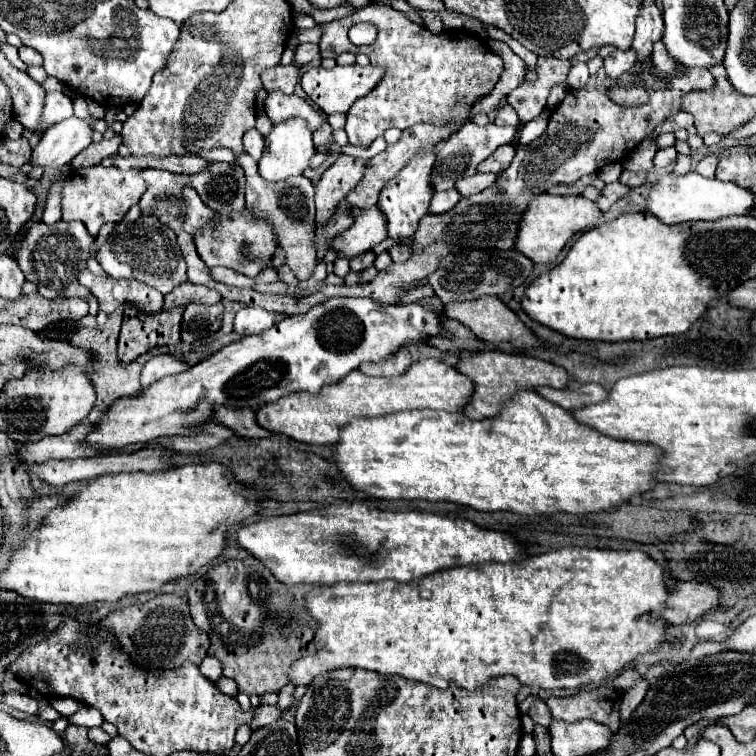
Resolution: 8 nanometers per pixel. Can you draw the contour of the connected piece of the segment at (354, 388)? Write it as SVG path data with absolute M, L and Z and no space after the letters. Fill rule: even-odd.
M427 358L411 364L411 368L397 378L369 378L359 370L349 372L341 384L329 384L321 396L307 396L307 392L293 392L273 404L257 410L257 422L277 434L287 434L297 442L307 444L337 444L339 430L357 416L385 416L413 408L433 408L445 412L461 412L473 396L473 382L447 366L441 360Z

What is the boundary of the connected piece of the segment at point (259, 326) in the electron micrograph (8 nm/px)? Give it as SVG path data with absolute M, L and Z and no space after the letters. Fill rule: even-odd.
M245 306L235 316L233 332L239 334L239 336L247 336L247 334L259 336L261 332L265 332L273 324L275 324L275 314L273 312L267 312L267 310L257 308L257 306Z

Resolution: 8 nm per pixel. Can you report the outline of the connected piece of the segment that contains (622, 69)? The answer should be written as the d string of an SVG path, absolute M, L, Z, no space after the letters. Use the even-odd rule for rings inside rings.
M633 50L629 52L613 52L603 60L603 70L607 72L609 78L619 78L621 74L629 72L635 66L635 56Z

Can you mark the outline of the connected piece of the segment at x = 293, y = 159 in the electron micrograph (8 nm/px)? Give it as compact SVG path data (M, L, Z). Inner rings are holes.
M287 120L277 124L265 138L265 152L259 160L259 174L267 182L281 182L291 176L303 176L315 154L313 138L305 120Z

